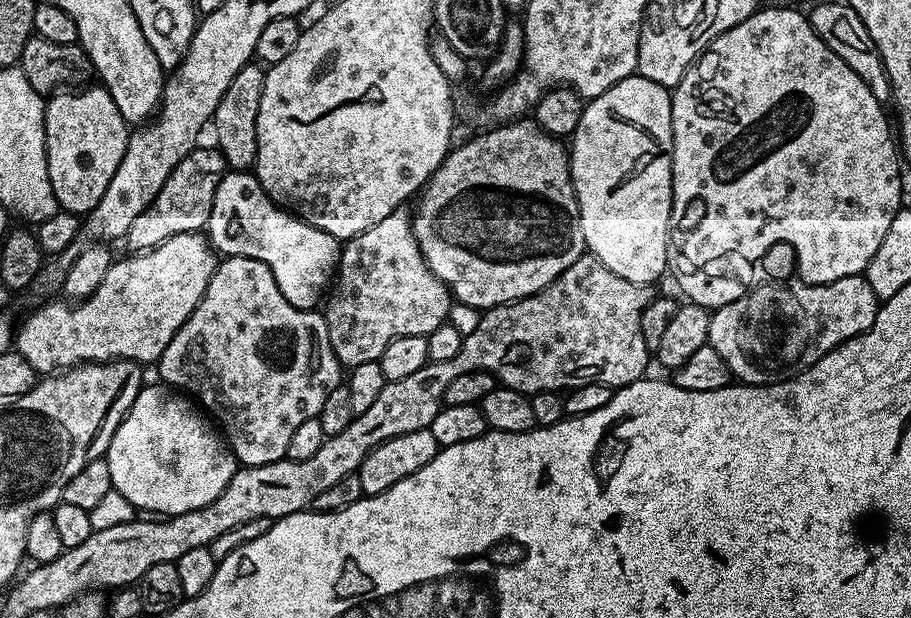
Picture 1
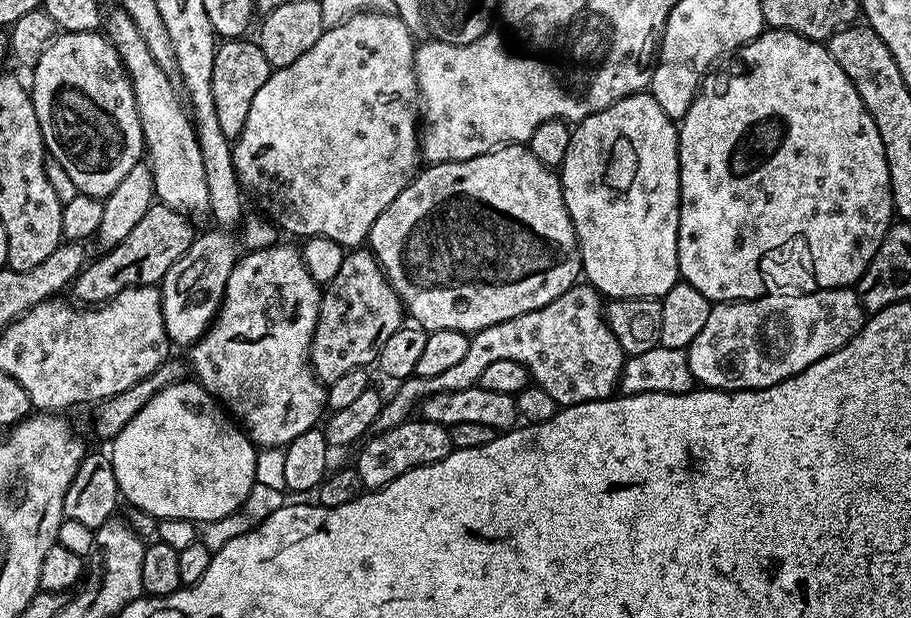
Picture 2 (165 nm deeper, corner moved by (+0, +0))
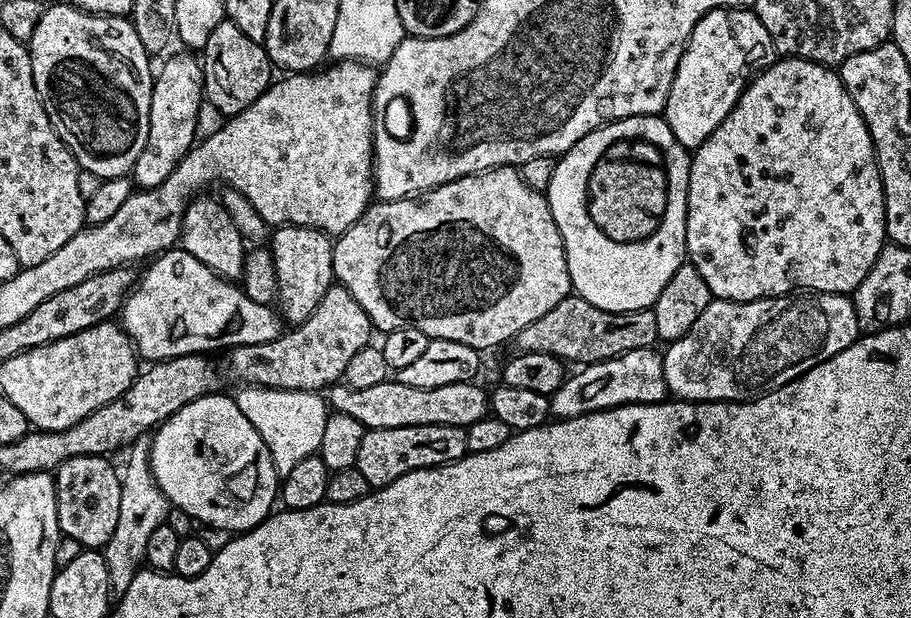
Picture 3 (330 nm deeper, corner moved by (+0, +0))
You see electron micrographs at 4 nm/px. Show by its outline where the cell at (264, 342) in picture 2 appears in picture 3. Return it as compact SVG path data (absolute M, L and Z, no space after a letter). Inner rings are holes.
M286 224L277 227L270 236L270 247L274 266L276 267L276 300L280 304L280 312L295 326L303 322L318 306L322 294L334 283L332 274L332 246L333 241L316 228L303 228L297 224Z

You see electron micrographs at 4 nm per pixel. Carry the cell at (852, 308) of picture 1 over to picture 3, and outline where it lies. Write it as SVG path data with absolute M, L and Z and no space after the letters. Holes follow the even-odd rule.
M813 292L811 294L800 294L797 296L800 296L797 300L792 300L793 297L787 295L774 296L763 300L747 300L746 302L717 300L713 298L706 306L706 310L702 310L702 314L698 314L698 322L694 322L694 326L690 326L690 330L686 330L686 334L682 334L682 338L671 341L665 347L668 349L663 349L664 373L666 374L666 386L668 387L669 393L677 400L694 400L697 402L706 400L743 402L750 400L765 392L771 392L772 389L782 386L786 382L790 382L794 378L798 378L806 370L818 366L818 362L826 362L826 358L834 358L834 354L846 350L846 346L850 346L861 335L860 323L856 317L856 305L847 295L838 292Z

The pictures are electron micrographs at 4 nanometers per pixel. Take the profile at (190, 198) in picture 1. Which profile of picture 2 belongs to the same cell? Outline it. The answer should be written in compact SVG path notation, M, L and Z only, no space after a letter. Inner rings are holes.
M159 202L153 203L146 215L140 219L138 226L118 242L118 246L107 249L96 261L85 263L76 275L74 289L75 299L84 306L99 306L114 299L122 290L142 284L159 285L165 274L186 254L192 244L194 231L187 215L175 212L170 206ZM80 299L80 300L79 300Z

